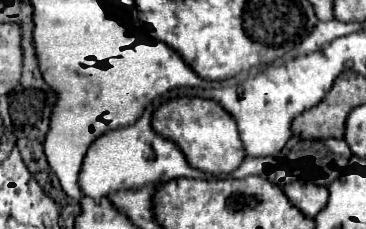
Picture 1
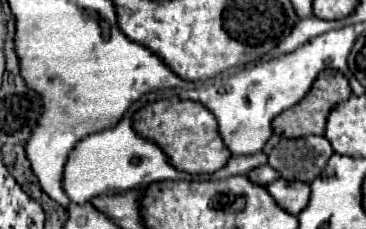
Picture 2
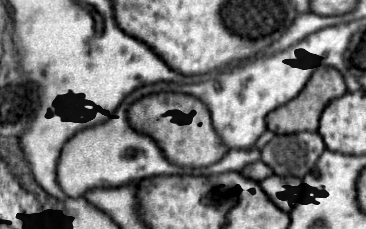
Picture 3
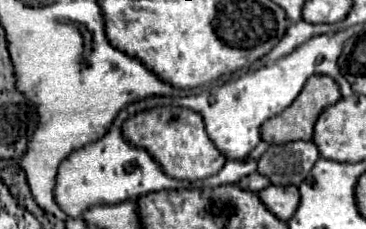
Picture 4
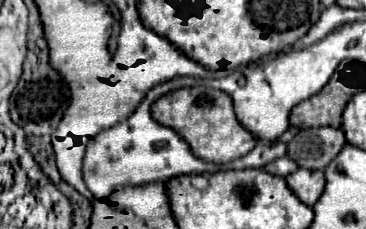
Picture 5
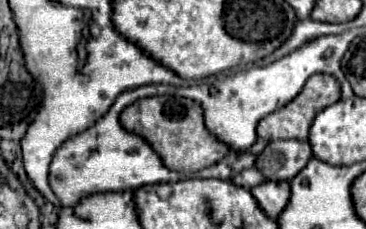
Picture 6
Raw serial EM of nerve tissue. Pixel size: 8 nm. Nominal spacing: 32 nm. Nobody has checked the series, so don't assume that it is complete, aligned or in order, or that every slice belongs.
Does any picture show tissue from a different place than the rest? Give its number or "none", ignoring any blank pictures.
none

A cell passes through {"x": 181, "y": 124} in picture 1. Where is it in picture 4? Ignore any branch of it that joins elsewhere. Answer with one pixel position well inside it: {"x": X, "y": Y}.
{"x": 176, "y": 137}

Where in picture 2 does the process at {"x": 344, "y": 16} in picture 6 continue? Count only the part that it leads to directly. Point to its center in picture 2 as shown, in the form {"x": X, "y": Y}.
{"x": 336, "y": 2}

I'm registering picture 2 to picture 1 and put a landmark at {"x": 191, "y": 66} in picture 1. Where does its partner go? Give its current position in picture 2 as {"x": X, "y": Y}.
{"x": 170, "y": 68}

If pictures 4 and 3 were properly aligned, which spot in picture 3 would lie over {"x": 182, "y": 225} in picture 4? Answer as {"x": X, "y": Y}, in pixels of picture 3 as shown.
{"x": 184, "y": 212}

